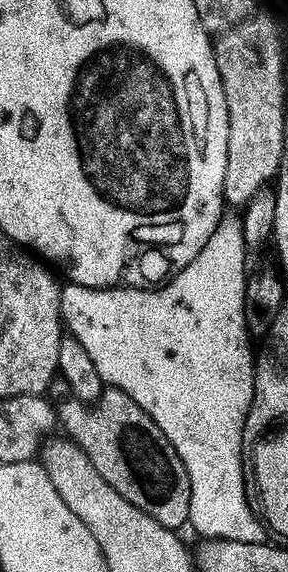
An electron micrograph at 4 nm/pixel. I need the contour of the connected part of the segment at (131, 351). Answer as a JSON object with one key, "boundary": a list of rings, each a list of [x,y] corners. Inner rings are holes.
{"boundary":[[[225,214],[222,215],[221,220],[215,226],[211,238],[207,238],[207,246],[203,246],[203,250],[199,250],[199,254],[195,254],[195,258],[191,258],[191,262],[187,262],[187,266],[183,266],[183,270],[181,272],[176,272],[168,282],[160,286],[146,286],[143,288],[131,288],[128,286],[118,286],[115,288],[88,288],[87,286],[79,286],[72,282],[66,283],[61,289],[61,318],[64,327],[71,333],[73,339],[78,340],[79,343],[81,343],[83,350],[87,350],[91,362],[95,362],[95,370],[99,374],[102,385],[111,388],[120,388],[122,392],[125,392],[132,400],[134,400],[136,404],[152,418],[155,424],[159,426],[159,430],[163,430],[163,434],[169,440],[169,444],[179,454],[183,466],[187,466],[187,478],[191,482],[191,510],[189,511],[189,524],[191,525],[191,528],[194,528],[194,530],[198,532],[198,537],[206,540],[230,540],[231,542],[255,542],[256,544],[259,544],[266,539],[267,532],[263,527],[262,521],[259,519],[258,513],[255,511],[254,505],[251,503],[250,493],[249,496],[245,493],[245,468],[247,472],[247,464],[246,461],[245,464],[241,461],[241,448],[243,452],[243,429],[245,426],[245,419],[249,413],[249,407],[253,401],[253,374],[255,371],[255,351],[253,352],[252,346],[249,345],[249,343],[251,343],[251,337],[247,330],[247,322],[245,321],[245,282],[247,279],[247,267],[245,268],[245,262],[247,262],[247,255],[244,246],[244,226],[242,224],[242,217],[237,214],[236,216]]]}

